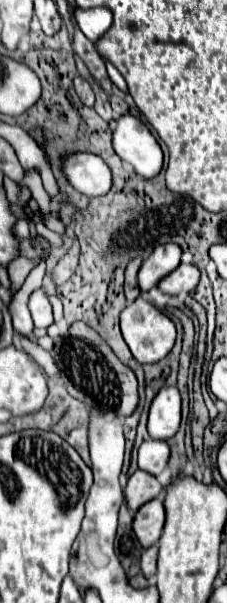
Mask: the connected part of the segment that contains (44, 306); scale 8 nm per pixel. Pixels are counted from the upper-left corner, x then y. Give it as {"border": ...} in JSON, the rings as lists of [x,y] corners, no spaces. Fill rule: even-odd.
{"border":[[[44,287],[36,289],[30,295],[28,309],[32,313],[32,319],[34,319],[36,327],[48,327],[48,325],[52,325],[52,321],[54,321],[54,317],[52,317],[52,305],[48,301],[48,293],[46,293]]]}

